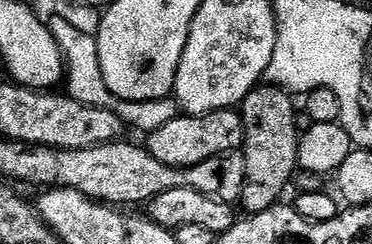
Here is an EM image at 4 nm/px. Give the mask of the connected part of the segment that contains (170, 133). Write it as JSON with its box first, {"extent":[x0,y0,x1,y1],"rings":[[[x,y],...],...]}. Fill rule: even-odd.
{"extent":[144,108,244,168],"rings":[[[231,108],[217,110],[204,116],[183,113],[176,120],[164,124],[164,128],[156,128],[156,132],[152,132],[145,139],[144,146],[152,156],[156,156],[160,164],[168,164],[172,168],[188,168],[204,164],[214,156],[241,151],[243,140],[244,124],[241,113]]]}

